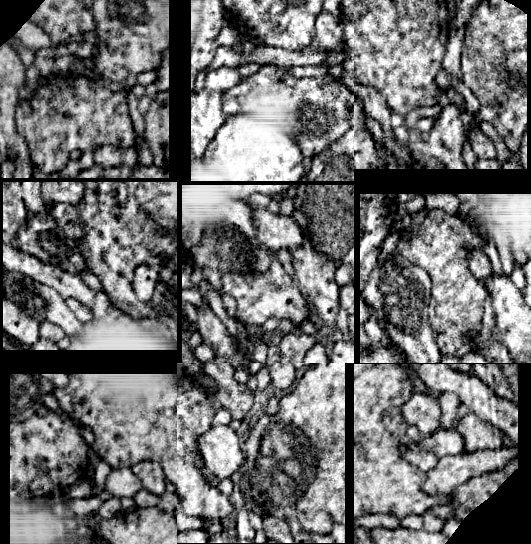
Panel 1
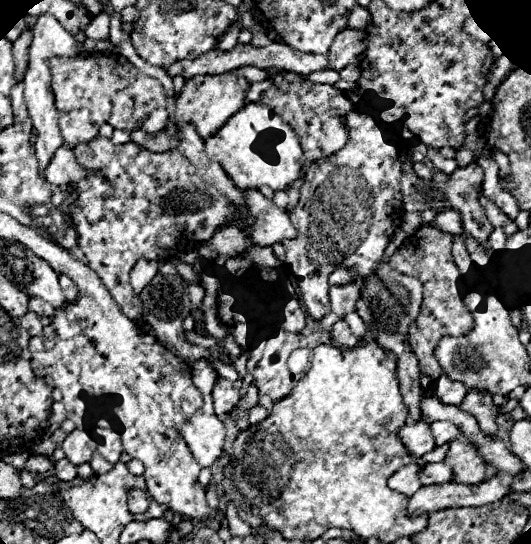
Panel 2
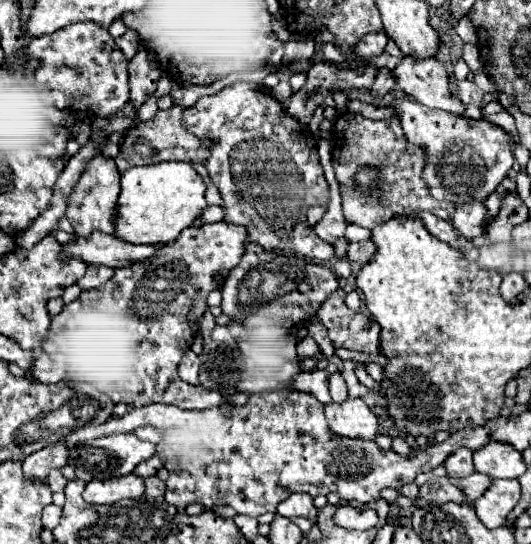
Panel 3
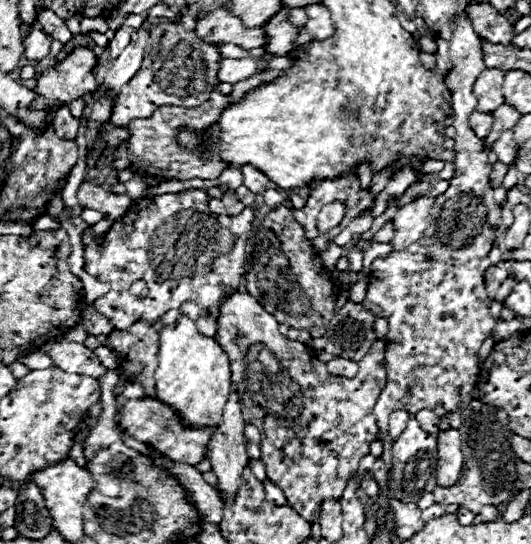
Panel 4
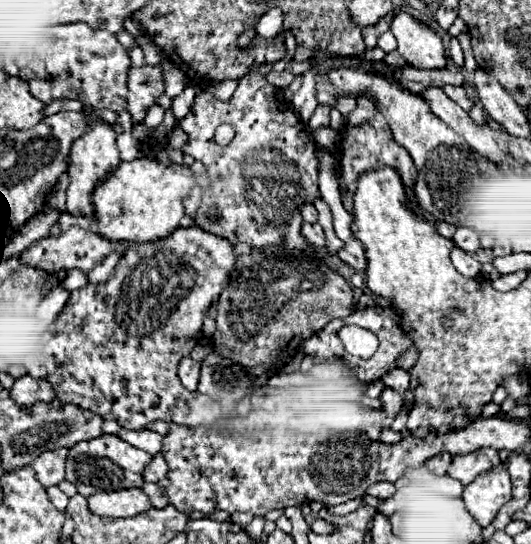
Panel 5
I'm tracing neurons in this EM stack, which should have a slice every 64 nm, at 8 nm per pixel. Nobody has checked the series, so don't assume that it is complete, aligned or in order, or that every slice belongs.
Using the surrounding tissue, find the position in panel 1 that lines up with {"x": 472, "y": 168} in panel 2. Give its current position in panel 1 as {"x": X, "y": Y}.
{"x": 448, "y": 123}

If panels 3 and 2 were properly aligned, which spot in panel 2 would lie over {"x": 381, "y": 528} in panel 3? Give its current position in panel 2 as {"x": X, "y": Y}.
{"x": 140, "y": 523}

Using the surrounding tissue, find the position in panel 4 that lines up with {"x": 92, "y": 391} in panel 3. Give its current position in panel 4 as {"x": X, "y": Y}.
{"x": 353, "y": 470}

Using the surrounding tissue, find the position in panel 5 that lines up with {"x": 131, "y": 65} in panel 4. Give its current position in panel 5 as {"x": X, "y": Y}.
{"x": 444, "y": 115}

